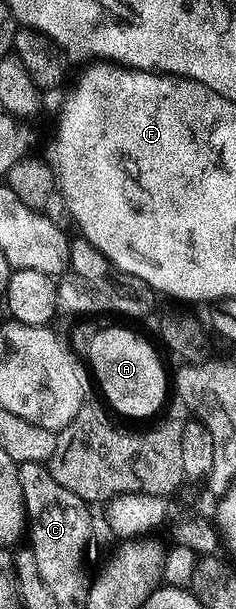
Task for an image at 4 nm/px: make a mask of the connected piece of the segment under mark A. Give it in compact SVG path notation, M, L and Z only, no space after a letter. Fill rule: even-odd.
M102 325L91 340L87 366L92 381L93 378L97 381L102 396L106 398L104 401L114 415L117 413L125 418L149 418L164 404L165 393L171 390L171 382L167 374L165 378L165 366L157 355L158 347L154 346L143 335L125 326Z

